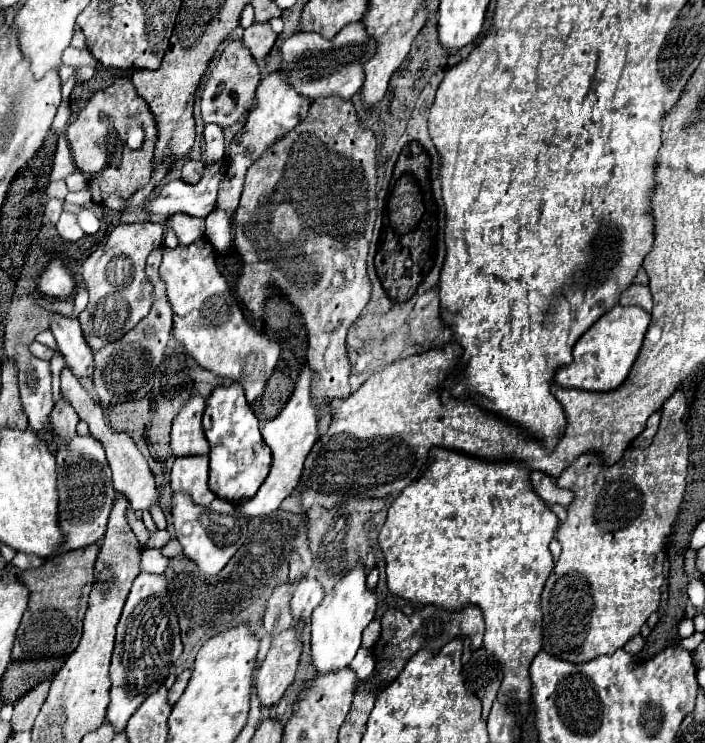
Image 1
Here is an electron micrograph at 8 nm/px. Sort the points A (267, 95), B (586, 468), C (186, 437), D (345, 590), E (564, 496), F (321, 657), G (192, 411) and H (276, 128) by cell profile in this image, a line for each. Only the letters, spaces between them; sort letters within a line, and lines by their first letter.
A H
B
C G
D F
E

